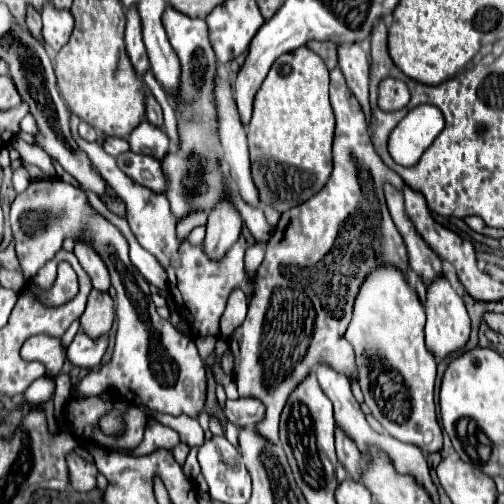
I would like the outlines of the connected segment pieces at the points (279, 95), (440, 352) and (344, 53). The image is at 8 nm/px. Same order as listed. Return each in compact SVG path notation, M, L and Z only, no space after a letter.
M307 46L279 56L271 66L265 82L255 96L253 118L247 126L247 136L251 152L251 174L259 188L263 204L273 204L279 212L285 212L307 202L311 196L323 190L333 168L331 148L335 136L335 114L329 102L329 70L323 60Z
M439 276L427 286L427 300L425 300L425 312L427 312L427 324L425 324L425 338L427 348L435 354L435 358L445 358L447 354L459 350L467 340L471 332L471 320L467 316L463 298L457 294L457 290L451 286L447 276Z
M359 44L339 46L339 68L347 80L349 90L359 100L367 124L371 124L371 104L369 104L369 60Z

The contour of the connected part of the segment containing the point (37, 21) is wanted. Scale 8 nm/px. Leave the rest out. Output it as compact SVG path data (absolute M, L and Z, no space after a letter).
M33 8L27 12L27 28L33 36L37 36L37 40L43 40L43 36L41 36L41 14L37 14Z

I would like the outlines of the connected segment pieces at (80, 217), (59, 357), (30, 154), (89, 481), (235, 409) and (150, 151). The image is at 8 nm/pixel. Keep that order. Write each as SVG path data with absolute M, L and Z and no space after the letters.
M47 178L47 182L35 180L29 184L25 192L17 194L15 202L11 204L11 228L21 270L25 276L25 286L47 306L68 302L77 294L77 274L65 262L59 266L57 280L51 289L43 290L30 285L30 280L37 274L37 270L43 268L43 264L47 264L47 260L51 260L51 256L55 256L61 250L65 236L87 238L111 272L119 324L115 350L111 360L97 370L89 370L89 374L71 388L71 394L81 396L109 394L115 400L121 400L129 406L145 406L147 410L165 412L171 416L189 414L195 418L197 412L205 406L207 392L205 362L199 358L193 338L179 334L169 322L165 322L157 314L157 308L151 300L149 284L139 272L133 272L129 260L129 244L121 230L107 222L103 216L99 216L79 188L65 184L61 178Z
M31 336L23 348L21 348L21 356L25 360L37 360L43 362L47 366L47 375L55 376L61 372L63 362L67 358L67 352L63 350L63 342L59 338L53 336Z
M17 136L17 138L11 140L11 148L15 148L25 162L39 166L47 176L53 176L55 174L55 170L51 166L51 158L39 146L33 146L33 144L29 144L29 142L25 142L23 138Z
M67 454L67 466L71 474L71 488L77 492L91 492L97 488L97 468L91 462L85 462L77 454Z
M255 398L227 400L225 414L235 426L255 426L259 420L263 420L263 402Z
M147 120L141 122L131 132L129 144L131 144L131 152L147 154L147 156L153 156L157 160L163 160L165 154L169 152L169 138L167 138L165 130L155 128L153 124L147 124Z

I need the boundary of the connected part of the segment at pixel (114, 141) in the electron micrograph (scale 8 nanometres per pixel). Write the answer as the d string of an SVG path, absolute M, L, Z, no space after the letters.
M105 138L103 150L105 150L107 154L111 154L111 156L115 156L115 158L117 158L119 154L127 152L129 148L127 148L127 140L123 140L123 138Z

